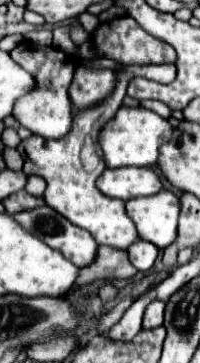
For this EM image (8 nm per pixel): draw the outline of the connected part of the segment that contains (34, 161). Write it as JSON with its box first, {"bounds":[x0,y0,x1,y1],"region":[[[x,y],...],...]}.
{"bounds":[16,65,176,249],"region":[[[122,65],[122,69],[116,71],[116,87],[106,99],[102,99],[100,103],[96,103],[88,109],[74,111],[72,129],[68,135],[64,135],[60,139],[44,139],[40,135],[30,135],[28,139],[20,141],[20,145],[16,147],[24,160],[22,169],[24,173],[40,175],[42,179],[46,179],[44,201],[52,209],[56,209],[60,215],[64,215],[68,221],[72,221],[74,225],[90,231],[92,237],[96,239],[96,243],[108,245],[114,249],[128,249],[138,239],[138,231],[136,231],[132,219],[126,217],[124,201],[110,199],[96,189],[96,179],[106,169],[104,161],[100,161],[98,167],[92,173],[88,173],[80,161],[80,153],[82,153],[86,141],[92,141],[94,145],[98,145],[100,129],[104,127],[104,123],[108,123],[114,117],[114,113],[122,105],[128,81],[132,81],[134,77],[170,83],[176,77],[176,67],[174,65],[128,65],[128,67],[124,67]]]}

